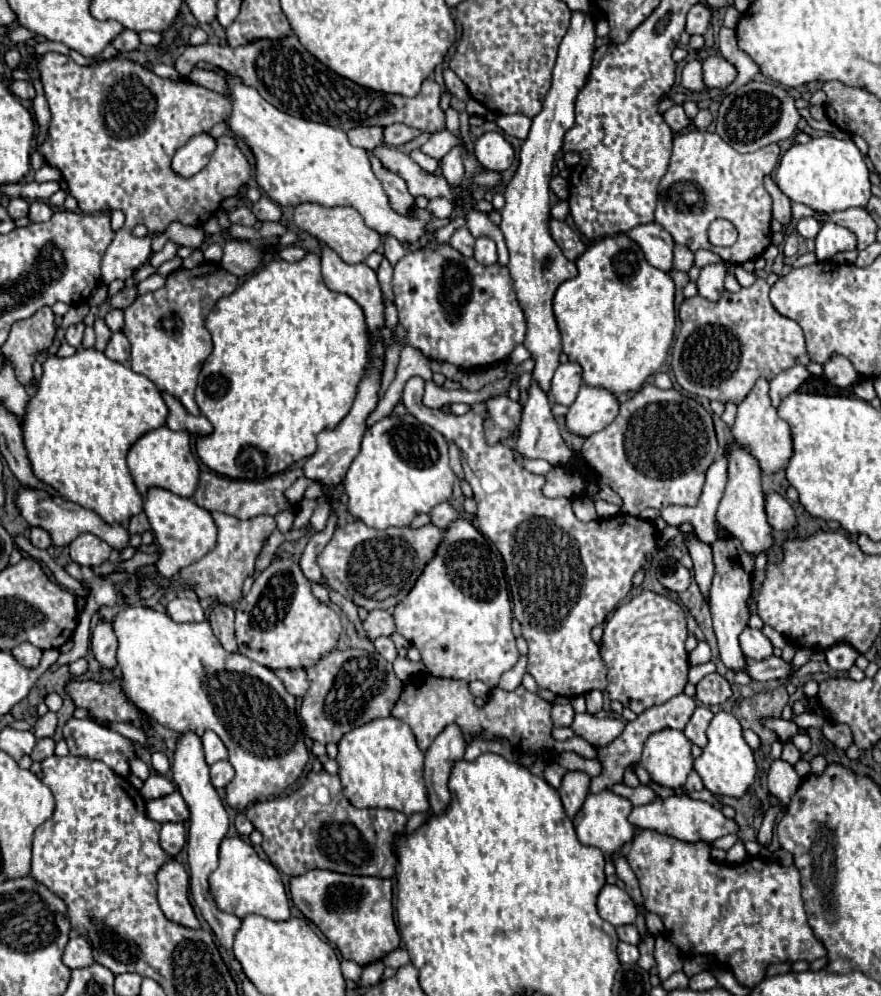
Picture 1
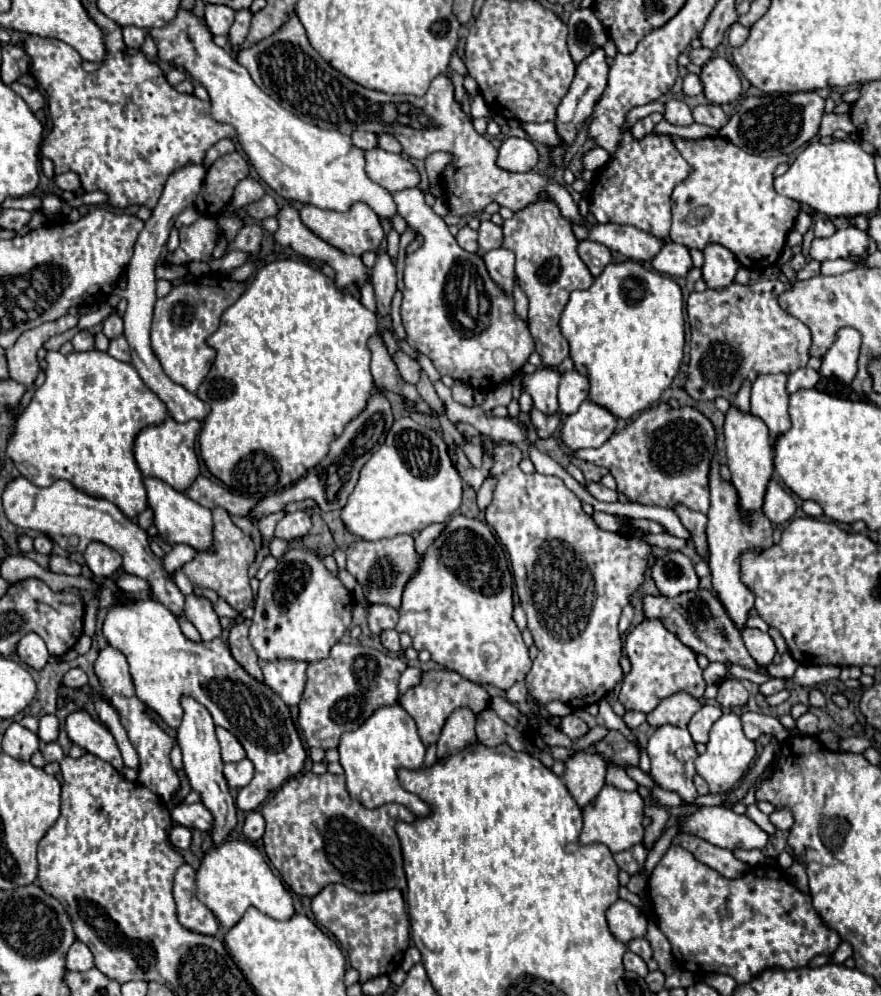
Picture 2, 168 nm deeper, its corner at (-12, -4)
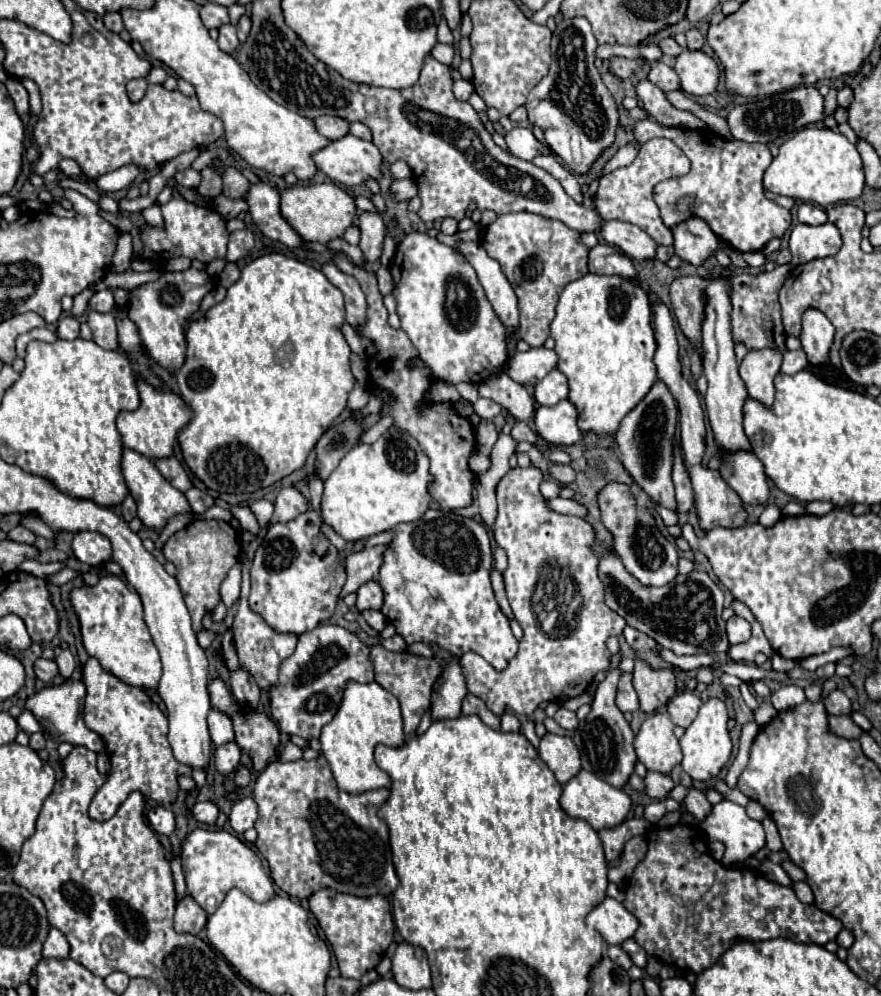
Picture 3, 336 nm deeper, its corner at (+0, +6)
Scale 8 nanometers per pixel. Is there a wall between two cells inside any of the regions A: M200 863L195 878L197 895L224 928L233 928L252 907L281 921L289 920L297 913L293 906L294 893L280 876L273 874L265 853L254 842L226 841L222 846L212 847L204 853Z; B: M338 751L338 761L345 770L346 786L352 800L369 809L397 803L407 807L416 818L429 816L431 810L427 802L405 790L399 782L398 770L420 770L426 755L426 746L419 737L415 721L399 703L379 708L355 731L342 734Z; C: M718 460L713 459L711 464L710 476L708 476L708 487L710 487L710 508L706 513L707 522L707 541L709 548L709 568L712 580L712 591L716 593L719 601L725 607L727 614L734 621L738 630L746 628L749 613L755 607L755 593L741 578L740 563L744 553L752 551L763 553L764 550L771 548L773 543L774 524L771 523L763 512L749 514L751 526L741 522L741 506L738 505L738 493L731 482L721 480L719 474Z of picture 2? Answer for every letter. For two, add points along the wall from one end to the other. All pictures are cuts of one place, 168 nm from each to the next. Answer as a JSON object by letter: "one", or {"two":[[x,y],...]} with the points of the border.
{"A":"one","B":"one","C":"one"}

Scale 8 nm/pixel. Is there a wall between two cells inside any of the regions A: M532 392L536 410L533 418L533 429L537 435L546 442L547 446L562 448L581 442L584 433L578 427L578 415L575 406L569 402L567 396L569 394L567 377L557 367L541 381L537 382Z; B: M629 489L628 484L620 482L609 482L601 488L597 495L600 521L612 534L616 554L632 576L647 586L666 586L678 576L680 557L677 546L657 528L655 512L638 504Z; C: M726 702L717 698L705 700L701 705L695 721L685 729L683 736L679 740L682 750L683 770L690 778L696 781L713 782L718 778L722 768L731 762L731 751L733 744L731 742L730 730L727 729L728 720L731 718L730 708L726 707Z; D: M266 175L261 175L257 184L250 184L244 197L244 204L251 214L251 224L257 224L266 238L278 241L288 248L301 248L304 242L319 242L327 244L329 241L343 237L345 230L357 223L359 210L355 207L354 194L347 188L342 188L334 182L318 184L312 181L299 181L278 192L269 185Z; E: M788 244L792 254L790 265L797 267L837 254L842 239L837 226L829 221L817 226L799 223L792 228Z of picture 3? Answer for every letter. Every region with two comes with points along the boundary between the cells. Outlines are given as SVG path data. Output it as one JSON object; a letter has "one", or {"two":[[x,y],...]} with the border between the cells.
{"A":{"two":[[566,399],[561,399],[552,405],[537,405]]},"B":"one","C":"one","D":{"two":[[280,192],[280,215],[304,241]]},"E":"one"}

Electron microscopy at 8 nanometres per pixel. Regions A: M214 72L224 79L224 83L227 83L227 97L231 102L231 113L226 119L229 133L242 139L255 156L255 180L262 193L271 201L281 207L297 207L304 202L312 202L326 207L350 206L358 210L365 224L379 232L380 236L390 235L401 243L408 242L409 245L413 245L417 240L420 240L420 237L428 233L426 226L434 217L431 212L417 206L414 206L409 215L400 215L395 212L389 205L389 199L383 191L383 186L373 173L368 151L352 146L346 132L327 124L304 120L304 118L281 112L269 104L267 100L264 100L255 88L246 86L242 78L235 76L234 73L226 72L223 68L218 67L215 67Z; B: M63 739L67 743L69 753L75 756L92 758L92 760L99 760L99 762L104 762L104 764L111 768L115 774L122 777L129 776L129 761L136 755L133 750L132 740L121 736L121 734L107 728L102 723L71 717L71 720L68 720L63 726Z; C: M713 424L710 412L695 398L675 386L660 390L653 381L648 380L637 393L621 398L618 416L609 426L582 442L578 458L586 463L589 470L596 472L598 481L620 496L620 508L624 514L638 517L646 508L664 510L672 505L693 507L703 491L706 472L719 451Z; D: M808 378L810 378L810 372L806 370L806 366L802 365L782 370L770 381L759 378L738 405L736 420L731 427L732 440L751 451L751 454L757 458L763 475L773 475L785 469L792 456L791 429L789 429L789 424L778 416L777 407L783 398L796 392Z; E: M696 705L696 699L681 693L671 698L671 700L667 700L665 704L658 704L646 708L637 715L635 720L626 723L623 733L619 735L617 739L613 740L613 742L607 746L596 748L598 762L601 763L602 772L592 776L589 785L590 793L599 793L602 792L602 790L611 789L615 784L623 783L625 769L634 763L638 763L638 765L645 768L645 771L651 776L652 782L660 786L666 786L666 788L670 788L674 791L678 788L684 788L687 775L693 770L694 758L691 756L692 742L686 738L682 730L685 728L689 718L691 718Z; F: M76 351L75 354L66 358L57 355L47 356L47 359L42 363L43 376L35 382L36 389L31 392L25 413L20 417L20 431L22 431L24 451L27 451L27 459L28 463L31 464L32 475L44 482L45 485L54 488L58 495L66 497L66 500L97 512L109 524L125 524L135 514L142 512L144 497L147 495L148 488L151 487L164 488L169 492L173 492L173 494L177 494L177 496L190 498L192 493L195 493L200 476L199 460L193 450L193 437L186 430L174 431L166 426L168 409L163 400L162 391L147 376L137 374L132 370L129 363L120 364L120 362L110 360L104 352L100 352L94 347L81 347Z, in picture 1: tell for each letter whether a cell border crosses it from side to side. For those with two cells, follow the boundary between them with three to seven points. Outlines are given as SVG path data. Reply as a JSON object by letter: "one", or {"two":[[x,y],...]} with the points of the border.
{"A":"one","B":"one","C":"one","D":{"two":[[770,381],[769,397],[776,407]]},"E":{"two":[[681,731],[673,727],[663,727],[654,731],[644,741],[638,762]]},"F":{"two":[[165,425],[145,431],[128,448],[126,454],[126,465],[136,489],[143,497]]}}

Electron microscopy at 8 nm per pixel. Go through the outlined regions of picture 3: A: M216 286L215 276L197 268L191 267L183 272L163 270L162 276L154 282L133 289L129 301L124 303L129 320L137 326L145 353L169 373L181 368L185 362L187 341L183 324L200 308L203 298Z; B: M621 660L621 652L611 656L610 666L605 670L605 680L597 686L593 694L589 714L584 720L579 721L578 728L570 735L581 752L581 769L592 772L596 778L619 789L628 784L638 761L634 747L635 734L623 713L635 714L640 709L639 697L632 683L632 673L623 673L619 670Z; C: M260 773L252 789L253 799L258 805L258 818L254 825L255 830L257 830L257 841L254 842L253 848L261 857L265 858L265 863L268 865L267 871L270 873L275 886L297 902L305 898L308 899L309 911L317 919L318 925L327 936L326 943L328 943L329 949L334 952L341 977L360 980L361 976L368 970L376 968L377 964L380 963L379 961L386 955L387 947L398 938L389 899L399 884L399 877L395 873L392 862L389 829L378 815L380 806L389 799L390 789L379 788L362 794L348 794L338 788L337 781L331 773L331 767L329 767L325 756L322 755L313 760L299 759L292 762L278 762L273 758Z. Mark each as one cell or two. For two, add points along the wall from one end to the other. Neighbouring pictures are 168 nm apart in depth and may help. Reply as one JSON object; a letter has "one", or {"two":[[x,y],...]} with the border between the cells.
{"A":"one","B":{"two":[[624,673],[618,679],[614,697],[614,703],[623,712]]},"C":{"two":[[308,899],[317,890],[328,887],[338,893],[359,897],[380,893],[388,900]]}}

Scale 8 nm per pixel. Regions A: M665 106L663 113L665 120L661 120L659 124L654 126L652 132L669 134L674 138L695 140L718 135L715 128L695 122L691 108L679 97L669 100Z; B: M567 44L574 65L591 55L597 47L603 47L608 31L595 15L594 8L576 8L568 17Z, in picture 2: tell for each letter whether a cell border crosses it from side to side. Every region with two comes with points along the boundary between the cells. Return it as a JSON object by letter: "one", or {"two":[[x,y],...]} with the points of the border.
{"A":{"two":[[665,120],[674,125],[682,126],[694,121]]},"B":"one"}

